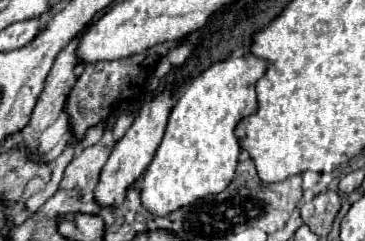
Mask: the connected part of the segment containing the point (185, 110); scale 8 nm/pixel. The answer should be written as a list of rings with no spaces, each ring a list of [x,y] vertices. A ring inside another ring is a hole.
[[[244,54],[216,62],[182,90],[168,116],[164,138],[138,182],[142,206],[152,216],[168,216],[198,198],[226,190],[234,178],[240,154],[234,128],[242,118],[256,112],[254,84],[264,70],[264,60]]]

